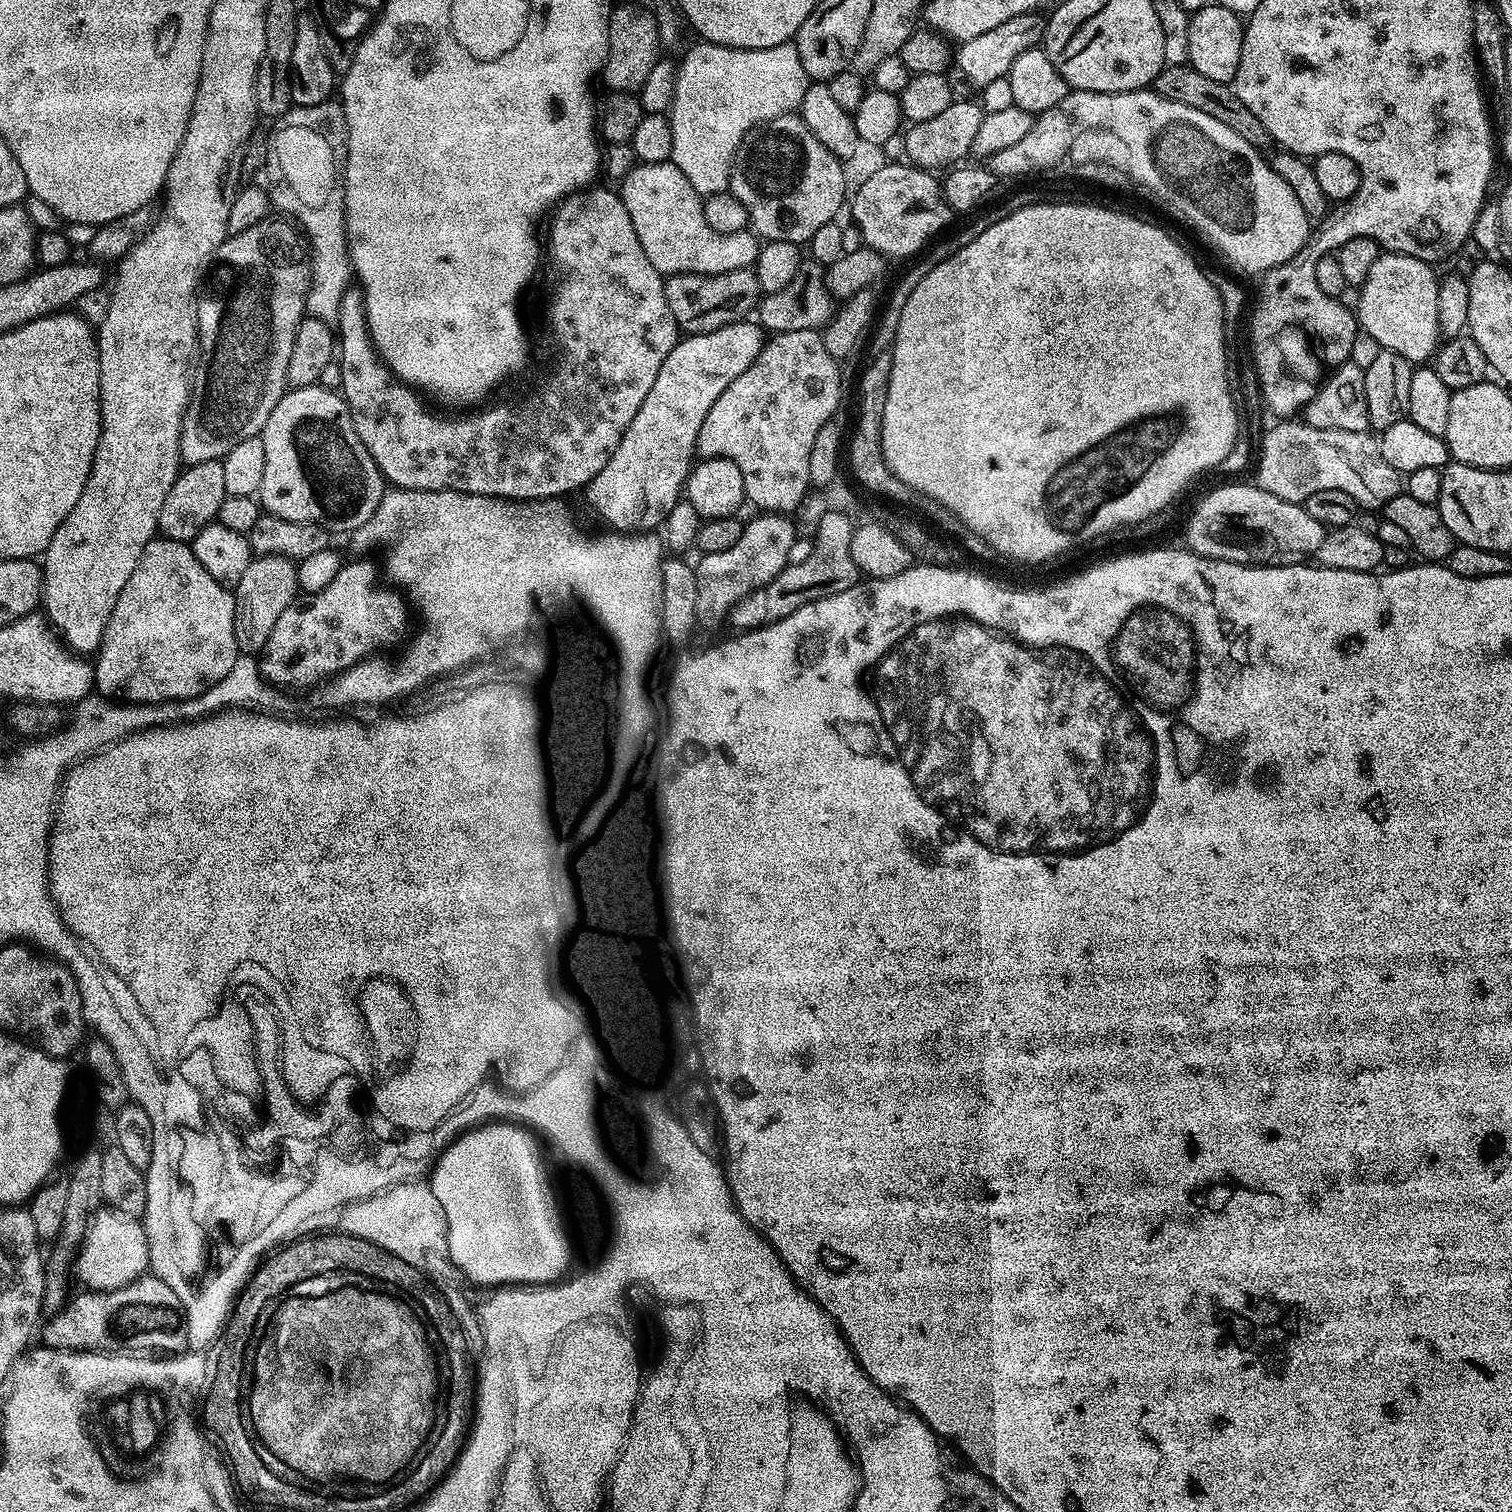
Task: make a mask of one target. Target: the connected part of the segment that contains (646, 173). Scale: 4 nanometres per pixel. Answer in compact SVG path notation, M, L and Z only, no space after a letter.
M671 162L666 164L642 164L626 174L619 181L618 191L620 200L626 206L626 214L630 214L630 222L634 222L634 234L638 234L638 242L642 242L642 250L646 250L646 258L654 265L661 276L667 278L682 272L694 274L726 274L730 270L742 270L752 268L756 262L756 255L760 252L760 244L757 237L751 231L745 230L738 234L718 234L706 222L704 213L704 200L690 186L690 180L678 166Z

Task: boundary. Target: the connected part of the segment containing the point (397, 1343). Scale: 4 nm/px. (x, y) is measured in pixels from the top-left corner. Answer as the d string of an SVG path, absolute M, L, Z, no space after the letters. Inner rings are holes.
M340 1276L294 1290L287 1295L276 1317L262 1328L261 1333L256 1334L256 1344L252 1344L256 1361L248 1368L248 1378L244 1380L244 1420L248 1420L248 1428L252 1428L252 1440L256 1440L260 1456L264 1456L264 1460L272 1464L270 1468L288 1477L288 1480L307 1482L322 1488L335 1480L340 1480L350 1490L354 1490L356 1484L360 1484L360 1488L376 1488L376 1484L385 1484L400 1476L400 1468L405 1468L412 1461L412 1456L420 1452L420 1444L424 1444L424 1436L428 1433L428 1424L432 1424L436 1368L432 1365L432 1352L428 1352L428 1340L424 1340L424 1328L420 1328L420 1320L416 1320L414 1306L410 1306L404 1296L389 1289L375 1289L367 1282L360 1280L360 1276ZM356 1290L364 1290L364 1300L356 1300Z

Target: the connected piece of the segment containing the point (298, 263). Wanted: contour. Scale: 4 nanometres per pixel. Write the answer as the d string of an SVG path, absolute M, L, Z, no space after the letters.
M269 218L258 222L258 226L250 226L250 230L242 230L242 234L234 234L218 246L214 263L209 267L196 297L196 321L198 322L198 363L194 368L192 381L192 398L188 401L188 408L184 411L182 434L180 435L180 459L185 465L193 465L211 460L223 461L224 455L238 442L246 442L246 438L259 436L264 430L266 418L270 418L270 410L278 406L289 387L288 371L290 370L290 353L294 351L294 338L298 334L298 326L303 322L308 310L307 298L312 282L312 261L310 248L306 237L299 227L288 218Z

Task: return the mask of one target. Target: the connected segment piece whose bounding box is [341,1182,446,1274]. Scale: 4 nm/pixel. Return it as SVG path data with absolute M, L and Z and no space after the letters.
M405 1182L381 1192L379 1196L369 1196L367 1200L349 1204L341 1214L341 1226L347 1235L377 1244L382 1250L390 1250L390 1254L398 1254L400 1261L410 1262L410 1266L427 1274L432 1268L432 1260L428 1260L428 1252L424 1252L424 1240L420 1240L420 1236L436 1236L436 1224L444 1228L446 1210L443 1199L435 1191L426 1193L420 1204L412 1204L416 1186Z

